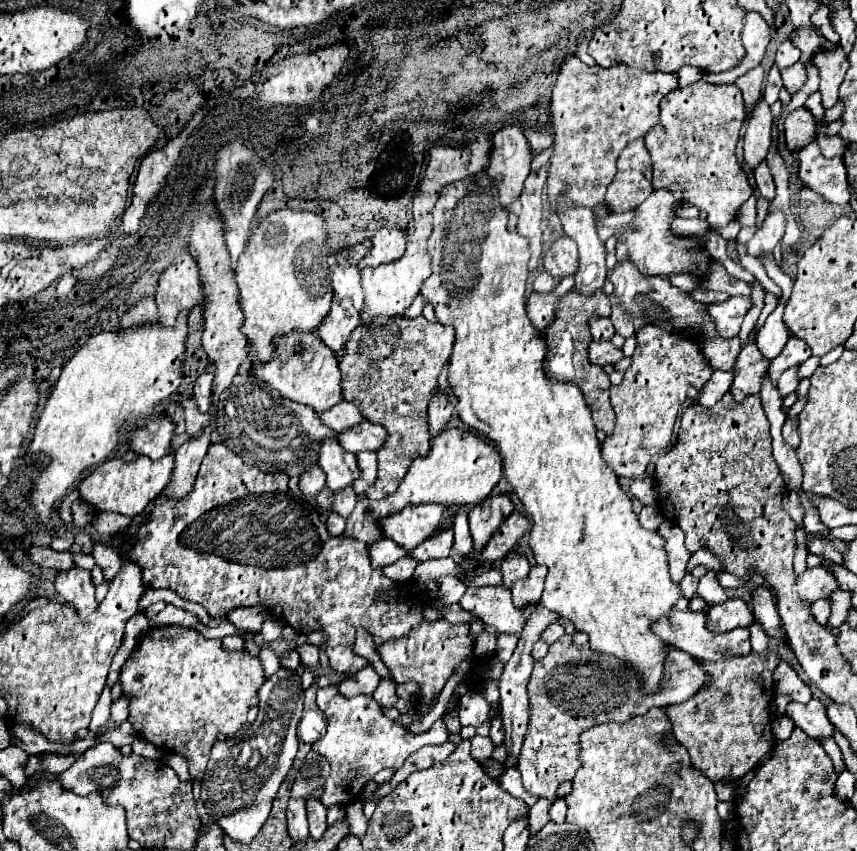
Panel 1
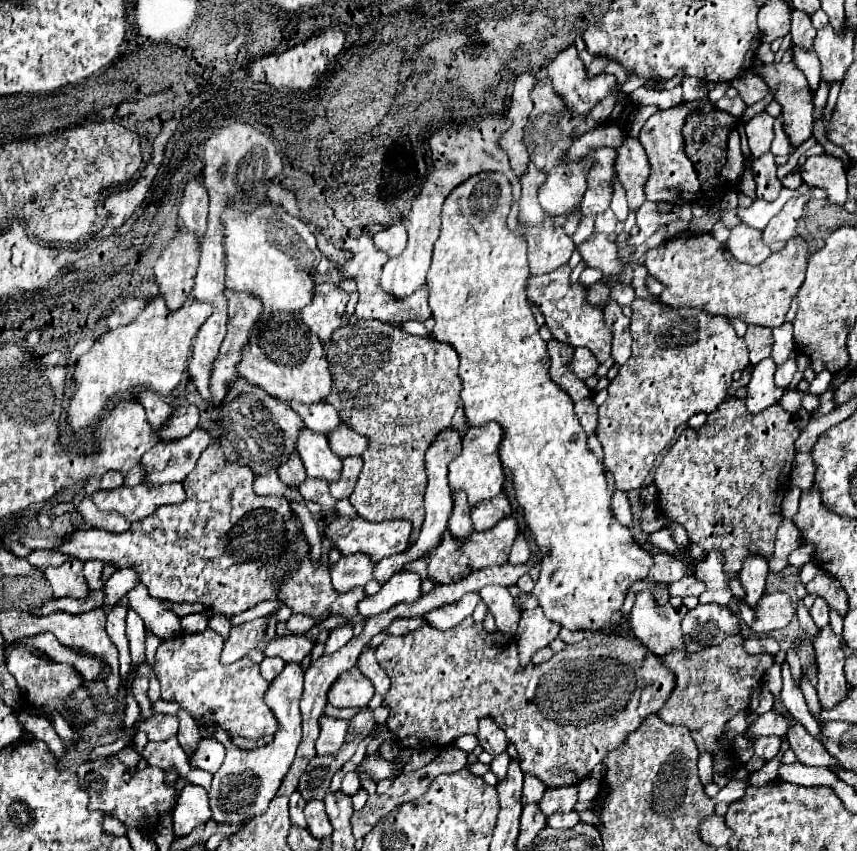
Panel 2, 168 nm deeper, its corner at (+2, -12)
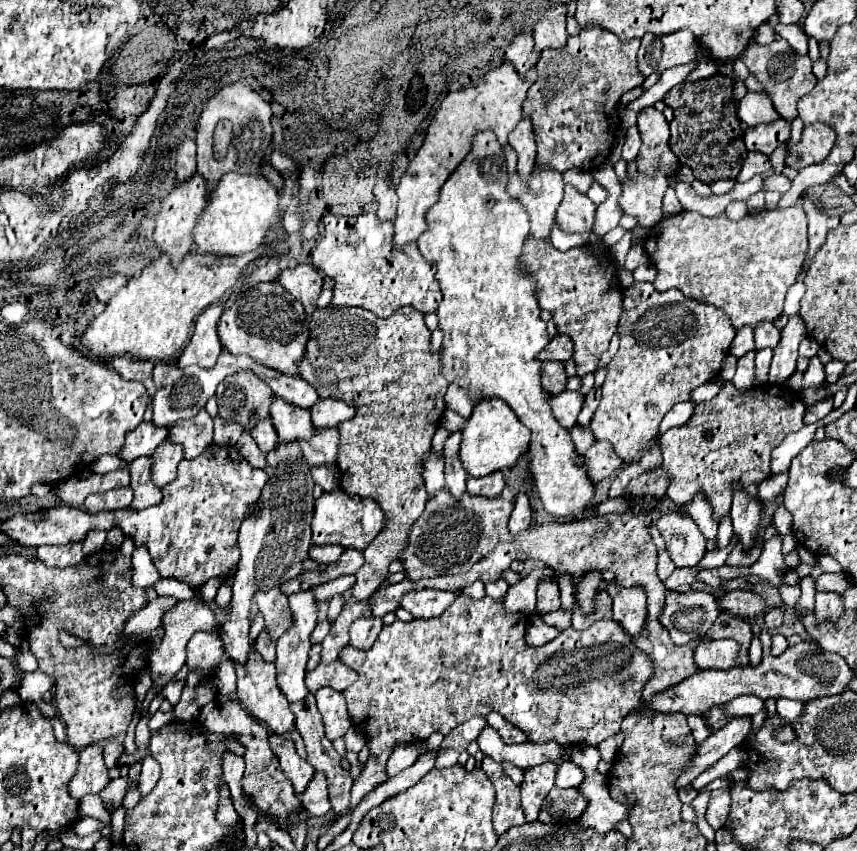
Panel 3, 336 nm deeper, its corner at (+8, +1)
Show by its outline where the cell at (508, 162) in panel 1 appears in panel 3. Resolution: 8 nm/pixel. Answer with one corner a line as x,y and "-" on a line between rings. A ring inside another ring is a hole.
520,32
512,38
510,46
506,48
506,60
512,60
516,72
524,74
538,62
538,54
534,50
532,32

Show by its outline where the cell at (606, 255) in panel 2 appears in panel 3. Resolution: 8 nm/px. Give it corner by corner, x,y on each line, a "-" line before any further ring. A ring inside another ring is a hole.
564,186
564,198
556,210
556,222
564,232
590,232
596,206
574,186

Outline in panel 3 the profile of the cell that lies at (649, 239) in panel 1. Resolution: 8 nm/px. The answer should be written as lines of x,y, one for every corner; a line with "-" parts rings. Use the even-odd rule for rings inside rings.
796,204
786,210
772,210
762,216
748,214
746,218
734,222
722,212
720,216
706,218
698,212
680,212
670,218
662,218
648,234
646,252
652,264
658,268
654,286
658,292
678,288
684,296
694,298
704,304
720,308
732,322
736,330
750,326
756,328
760,322
774,322
782,314
782,304
788,288
796,282
808,250
806,236
806,214

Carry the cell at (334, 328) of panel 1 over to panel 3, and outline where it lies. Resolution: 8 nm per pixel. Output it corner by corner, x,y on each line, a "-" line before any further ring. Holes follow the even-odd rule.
296,264
294,268
286,268
278,274
278,282
300,300
304,310
312,314
316,310
316,300
322,292
322,274
312,264

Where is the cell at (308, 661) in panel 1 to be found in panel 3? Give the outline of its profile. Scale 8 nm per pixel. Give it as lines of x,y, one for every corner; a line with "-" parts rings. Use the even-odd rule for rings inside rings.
278,586
264,590
264,592
256,592
254,600
260,608
260,612
266,618
266,630
270,634
272,640
278,640
288,624
290,624
290,608
288,608
288,596
280,592

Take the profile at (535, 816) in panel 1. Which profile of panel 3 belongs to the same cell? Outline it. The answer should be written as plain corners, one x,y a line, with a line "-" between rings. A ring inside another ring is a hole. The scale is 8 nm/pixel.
574,762
560,764
560,772
556,776
556,786
558,788
580,786
582,782
584,782
584,770
578,764
574,764

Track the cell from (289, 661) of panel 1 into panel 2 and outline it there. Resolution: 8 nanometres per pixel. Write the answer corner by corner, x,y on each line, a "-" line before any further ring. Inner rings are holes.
266,657
260,663
260,673
270,683
270,681
274,681
278,677
278,673
282,673
284,667
286,667
286,663
282,659
278,659
278,657

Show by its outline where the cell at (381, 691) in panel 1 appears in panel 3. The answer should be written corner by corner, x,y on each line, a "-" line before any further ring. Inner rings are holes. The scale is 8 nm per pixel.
362,616
360,620
354,620
350,626
350,644
360,650
372,648
382,626
384,626
382,618
364,618

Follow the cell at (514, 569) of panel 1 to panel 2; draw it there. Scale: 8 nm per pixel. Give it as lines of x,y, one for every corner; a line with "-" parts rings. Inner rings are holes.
520,535
520,537
516,537
516,541
512,545
508,563
512,563
512,565
524,565
528,559
530,559
530,547
528,547
528,541
524,539
524,535

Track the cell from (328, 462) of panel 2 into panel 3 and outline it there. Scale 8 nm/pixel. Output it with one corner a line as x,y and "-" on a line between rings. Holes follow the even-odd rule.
274,396
270,404
270,420
278,432
278,438
284,442
296,442
300,438
308,440
312,438
312,432
316,432
308,410
296,408
278,396

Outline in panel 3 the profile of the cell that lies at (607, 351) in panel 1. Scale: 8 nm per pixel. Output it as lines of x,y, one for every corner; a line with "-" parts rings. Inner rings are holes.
554,336
536,358
540,362
544,362
544,360
566,362
566,360
570,360
570,356
572,356
572,340
568,336

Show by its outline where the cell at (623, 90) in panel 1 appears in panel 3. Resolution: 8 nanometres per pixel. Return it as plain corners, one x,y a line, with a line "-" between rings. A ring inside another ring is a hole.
554,4
534,24
534,44
536,50
542,52
544,48
562,48
566,40
566,6

